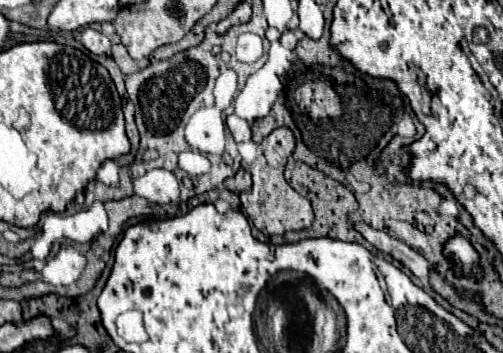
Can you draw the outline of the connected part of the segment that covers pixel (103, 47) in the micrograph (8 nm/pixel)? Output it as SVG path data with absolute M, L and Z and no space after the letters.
M84 28L80 42L82 42L92 54L108 54L108 52L110 52L110 40L108 40L102 32L96 32L94 28Z

